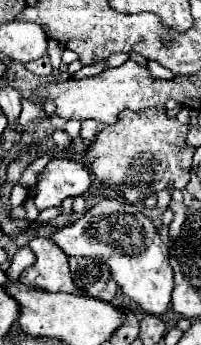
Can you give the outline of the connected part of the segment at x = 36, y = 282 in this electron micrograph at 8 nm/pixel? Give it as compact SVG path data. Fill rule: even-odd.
M33 238L29 246L35 252L37 260L33 266L21 272L21 284L47 292L77 292L71 274L67 274L67 254L57 244L53 244L51 238Z

